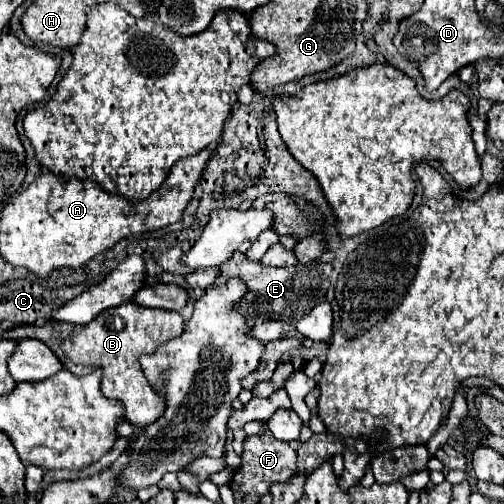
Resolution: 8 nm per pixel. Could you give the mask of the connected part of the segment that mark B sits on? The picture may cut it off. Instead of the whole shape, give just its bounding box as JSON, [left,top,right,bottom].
[3,301,183,425]

